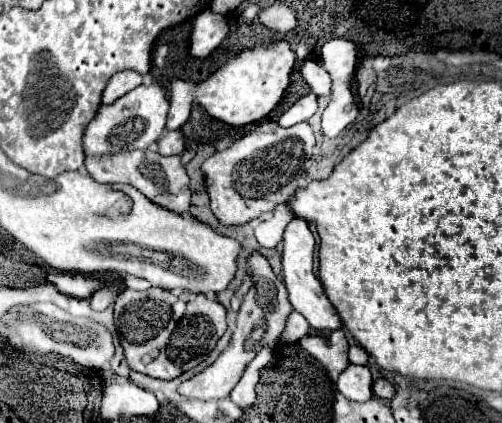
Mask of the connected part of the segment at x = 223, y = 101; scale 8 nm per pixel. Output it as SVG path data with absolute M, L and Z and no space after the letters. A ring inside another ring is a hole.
M282 40L282 42L260 44L252 50L240 52L204 82L172 80L169 85L170 108L166 128L181 129L190 116L193 101L200 102L210 116L230 126L244 126L244 124L262 120L276 108L286 86L290 84L290 72L292 72L294 60L296 56L290 50L290 44ZM182 90L188 90L188 92L182 92Z

